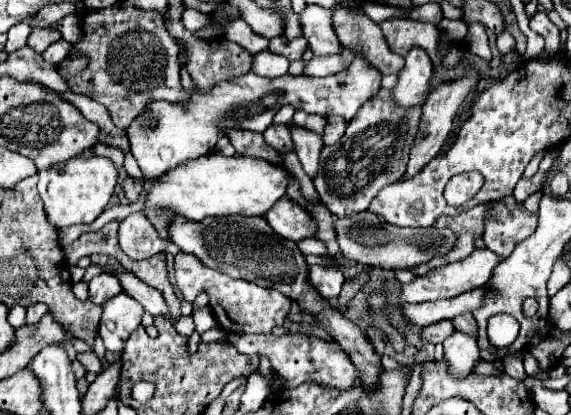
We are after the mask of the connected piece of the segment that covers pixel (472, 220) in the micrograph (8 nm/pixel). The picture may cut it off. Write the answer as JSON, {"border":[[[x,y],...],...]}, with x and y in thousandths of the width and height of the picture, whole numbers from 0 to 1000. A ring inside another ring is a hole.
{"border":[[[849,492],[821,501],[821,506],[814,506],[814,511],[800,516],[800,520],[769,520],[762,535],[762,545],[769,552],[786,549],[786,554],[793,554],[797,569],[802,573],[800,583],[786,612],[762,617],[758,627],[751,627],[744,636],[723,641],[720,655],[727,655],[730,665],[741,665],[755,646],[769,646],[776,636],[800,631],[800,627],[821,617],[832,602],[828,598],[828,573],[835,564],[846,564],[846,530],[849,530],[849,520],[853,520],[853,496]]]}

